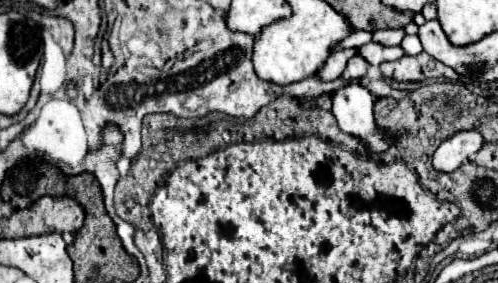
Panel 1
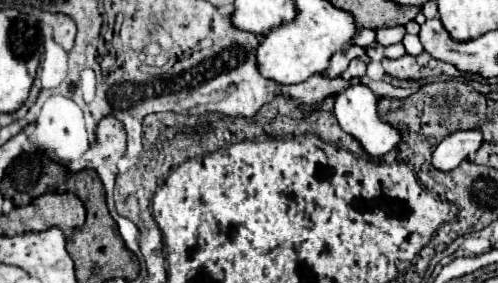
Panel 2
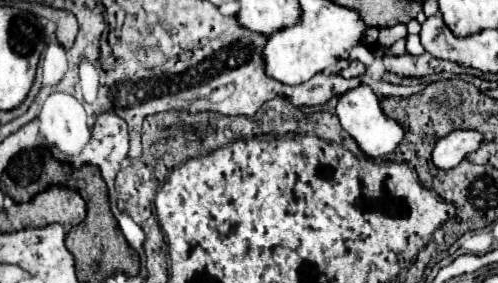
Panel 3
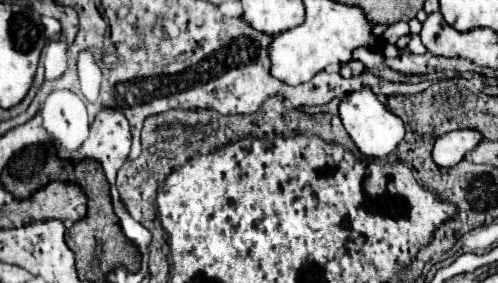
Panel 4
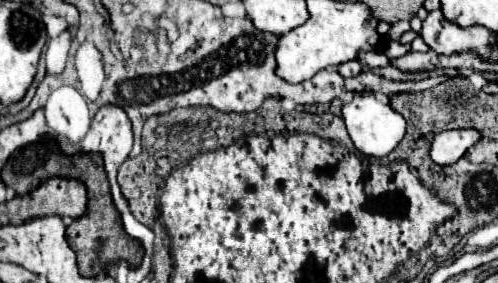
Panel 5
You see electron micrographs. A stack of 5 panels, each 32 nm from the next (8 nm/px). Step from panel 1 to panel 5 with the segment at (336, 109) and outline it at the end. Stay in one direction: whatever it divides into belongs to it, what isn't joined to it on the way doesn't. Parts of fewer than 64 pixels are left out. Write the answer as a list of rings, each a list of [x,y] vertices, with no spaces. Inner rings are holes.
[[[370,90],[356,92],[348,104],[342,104],[342,120],[346,124],[346,130],[354,146],[362,154],[374,156],[374,158],[388,156],[398,146],[398,142],[404,138],[404,132],[406,132],[406,120],[398,112],[394,112],[388,104],[382,104],[380,100],[376,100],[376,96]]]

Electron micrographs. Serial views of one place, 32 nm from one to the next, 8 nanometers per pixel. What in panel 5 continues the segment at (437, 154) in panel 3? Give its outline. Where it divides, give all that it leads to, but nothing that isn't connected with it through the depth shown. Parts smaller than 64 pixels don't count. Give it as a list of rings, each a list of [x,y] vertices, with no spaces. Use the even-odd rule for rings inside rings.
[[[470,128],[440,132],[432,142],[430,156],[438,166],[450,166],[458,162],[468,152],[468,148],[472,148],[480,138],[482,138],[480,132]]]

